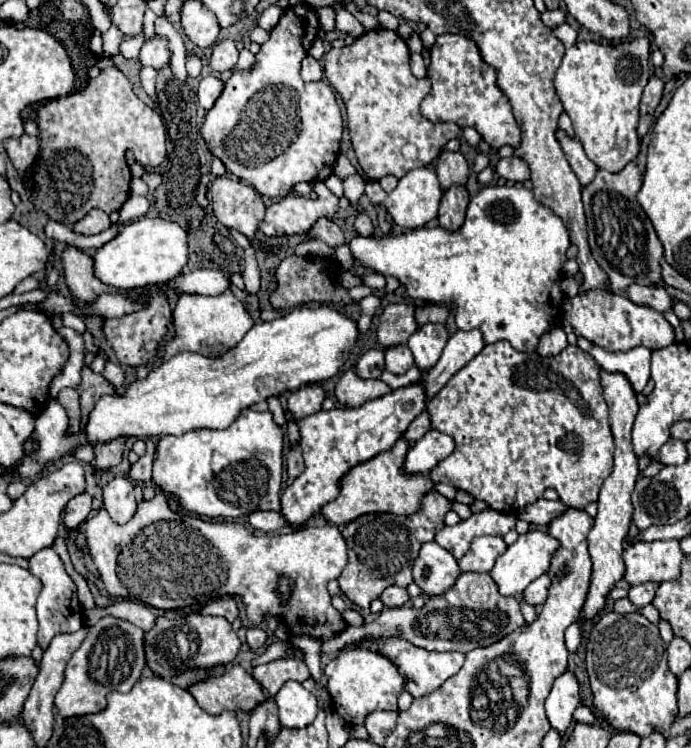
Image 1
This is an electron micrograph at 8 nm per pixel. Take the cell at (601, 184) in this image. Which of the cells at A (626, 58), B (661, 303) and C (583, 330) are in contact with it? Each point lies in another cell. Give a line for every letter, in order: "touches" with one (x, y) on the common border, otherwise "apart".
A: touches (615, 172)
B: touches (644, 285)
C: touches (615, 292)

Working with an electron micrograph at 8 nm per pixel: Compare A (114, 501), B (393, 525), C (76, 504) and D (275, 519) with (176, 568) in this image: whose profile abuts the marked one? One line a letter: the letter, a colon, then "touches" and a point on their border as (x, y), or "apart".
A: touches (118, 522)
B: touches (347, 554)
C: touches (82, 523)
D: touches (265, 533)

